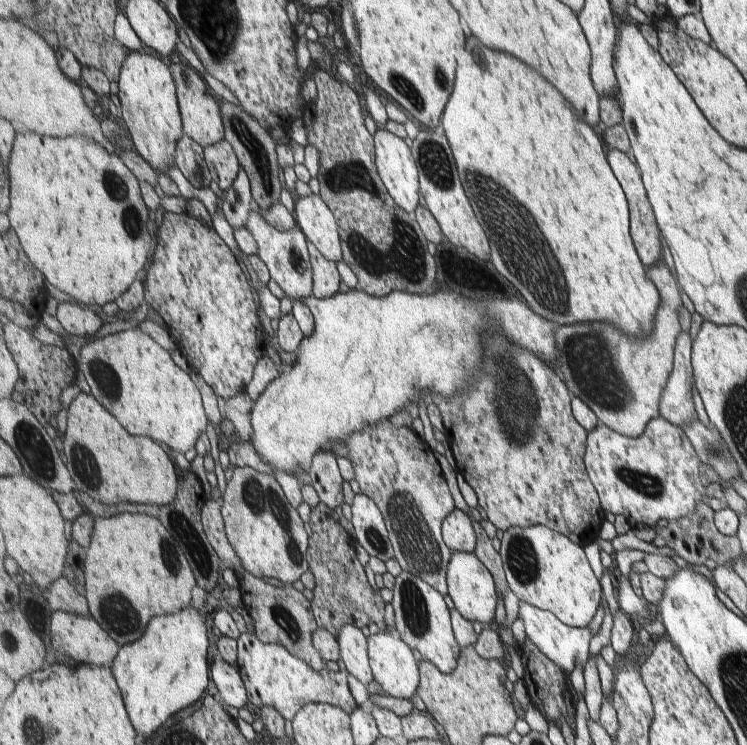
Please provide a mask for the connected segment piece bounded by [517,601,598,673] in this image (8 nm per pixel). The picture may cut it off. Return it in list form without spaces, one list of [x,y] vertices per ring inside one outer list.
[[[519,602],[520,617],[525,624],[527,636],[540,648],[543,654],[557,663],[565,673],[570,673],[579,666],[584,670],[589,662],[589,644],[598,632],[592,632],[588,627],[572,627],[565,624],[554,612],[541,610],[529,603]]]

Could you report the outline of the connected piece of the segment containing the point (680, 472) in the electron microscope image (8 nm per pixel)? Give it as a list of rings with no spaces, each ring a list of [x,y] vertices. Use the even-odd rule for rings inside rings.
[[[665,417],[654,418],[649,421],[648,428],[640,437],[628,437],[611,427],[600,423],[595,430],[588,433],[588,450],[585,455],[586,467],[593,484],[600,494],[604,512],[621,514],[627,518],[631,528],[637,524],[646,524],[653,530],[659,520],[672,523],[689,517],[707,499],[707,484],[701,476],[701,457],[693,446],[689,435],[683,427],[674,425]]]

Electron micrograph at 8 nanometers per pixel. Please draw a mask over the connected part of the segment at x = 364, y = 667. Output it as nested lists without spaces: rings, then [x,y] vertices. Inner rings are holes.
[[[345,626],[339,630],[337,638],[340,644],[340,655],[347,671],[365,686],[372,686],[376,681],[370,652],[368,634],[363,634],[355,626]]]

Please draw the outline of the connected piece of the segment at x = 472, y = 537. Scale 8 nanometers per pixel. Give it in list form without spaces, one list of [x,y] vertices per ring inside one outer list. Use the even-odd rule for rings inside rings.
[[[456,507],[442,526],[445,542],[453,552],[475,553],[478,536],[472,518]]]

